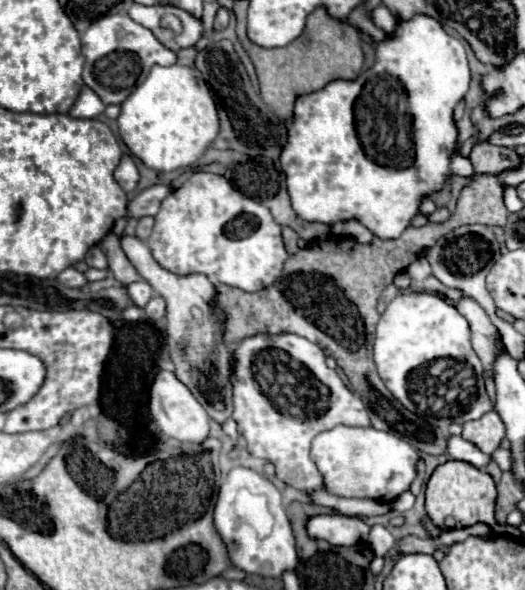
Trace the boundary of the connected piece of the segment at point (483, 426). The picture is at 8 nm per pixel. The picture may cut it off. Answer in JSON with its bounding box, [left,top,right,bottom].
[462,412,506,454]

